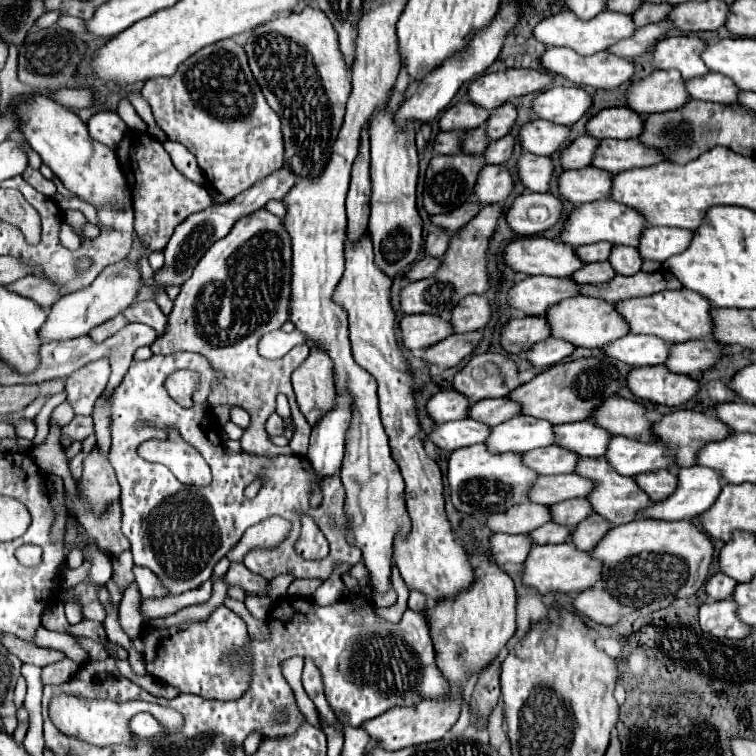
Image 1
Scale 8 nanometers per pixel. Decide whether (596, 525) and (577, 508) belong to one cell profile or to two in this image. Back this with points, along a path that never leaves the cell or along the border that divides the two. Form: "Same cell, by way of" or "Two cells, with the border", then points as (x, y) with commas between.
Two cells, with the border (573, 528), (576, 528), (581, 522), (585, 522), (585, 520), (589, 518), (590, 515), (593, 515), (595, 512)

